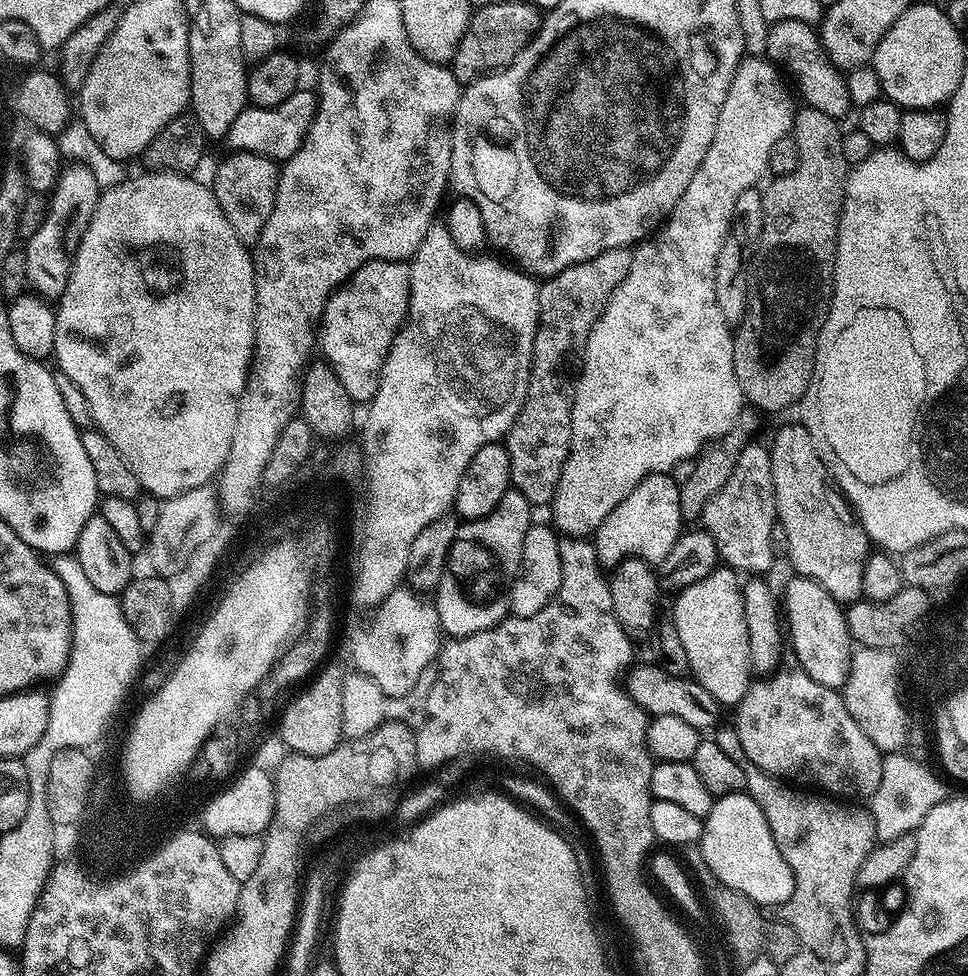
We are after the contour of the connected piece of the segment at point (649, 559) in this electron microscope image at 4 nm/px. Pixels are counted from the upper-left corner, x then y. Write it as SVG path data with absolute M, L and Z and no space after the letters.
M651 472L606 514L606 522L596 528L594 543L600 563L611 570L625 558L638 556L647 564L659 566L666 554L674 550L674 542L678 542L684 523L680 513L680 486L669 473Z

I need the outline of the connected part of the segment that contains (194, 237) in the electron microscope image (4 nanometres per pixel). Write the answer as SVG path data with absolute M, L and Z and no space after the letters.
M149 171L148 176L136 176L124 179L118 186L103 189L100 193L100 201L96 203L94 214L90 218L90 222L86 226L86 230L80 236L80 242L74 249L74 255L71 257L72 269L68 275L66 282L66 290L58 298L55 305L56 310L56 329L54 330L54 360L57 360L58 368L63 371L67 378L74 382L74 386L82 392L83 398L89 406L89 414L91 423L94 425L95 431L98 431L113 444L118 450L118 454L122 454L122 458L128 463L128 467L138 478L141 489L149 497L169 498L180 495L184 491L194 490L195 487L207 485L212 479L211 476L221 471L224 464L228 461L230 454L230 446L234 438L234 430L238 422L238 410L240 409L240 400L246 391L248 377L250 375L250 365L254 360L254 349L256 347L256 265L254 263L253 253L250 251L249 245L238 238L238 234L234 234L234 226L230 226L230 222L226 222L226 214L222 214L222 206L218 206L218 198L213 194L211 187L207 183L199 184L198 181L192 180L191 175L181 174L178 172L154 172Z

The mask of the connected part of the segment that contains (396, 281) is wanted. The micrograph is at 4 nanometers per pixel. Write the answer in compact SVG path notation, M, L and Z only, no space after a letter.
M398 260L366 262L326 302L318 325L318 348L354 402L371 401L380 371L397 332L408 315L409 265Z

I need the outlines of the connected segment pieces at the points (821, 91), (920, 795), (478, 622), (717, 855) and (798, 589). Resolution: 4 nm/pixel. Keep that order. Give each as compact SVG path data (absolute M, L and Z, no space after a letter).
M786 19L771 25L767 30L769 32L765 55L773 63L789 67L788 70L796 78L796 84L804 98L803 103L809 108L821 110L827 117L843 119L843 115L851 109L844 76L839 69L833 67L824 54L813 25L798 22L797 19Z
M899 751L884 756L882 782L878 782L878 790L870 797L870 811L876 823L876 839L880 842L915 832L926 814L930 814L930 810L934 810L934 806L938 806L946 796L939 778L922 761L904 755L903 751Z
M510 490L502 494L502 502L498 502L498 506L490 510L490 514L461 523L448 551L447 569L434 589L434 603L438 610L440 627L449 637L459 638L478 634L508 619L512 610L511 583L520 574L526 530L534 523L532 512L534 512L533 504L521 492Z
M735 792L729 796L721 796L715 801L710 814L703 817L704 834L700 837L698 845L704 855L704 867L717 876L719 883L725 888L740 891L759 906L776 904L783 906L794 890L794 878L790 866L778 854L778 846L774 846L774 834L770 834L770 826L764 817L764 811L755 804L744 792Z
M793 575L791 579L784 588L784 596L782 592L782 620L786 625L790 652L796 655L800 663L797 664L799 671L814 678L814 682L827 688L843 689L854 651L845 609L840 601L809 576Z

